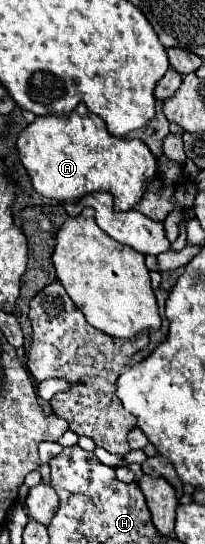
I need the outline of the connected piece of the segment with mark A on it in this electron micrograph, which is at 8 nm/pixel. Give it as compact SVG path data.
M80 104L76 110L64 116L62 114L36 116L36 120L28 124L18 136L16 148L20 154L20 162L26 168L34 190L58 202L76 202L80 196L90 194L90 192L110 192L114 196L116 210L132 210L136 200L140 200L140 196L144 194L146 184L152 180L156 172L156 158L142 140L136 140L136 138L128 140L128 138L112 136L104 120L88 112L84 104Z

